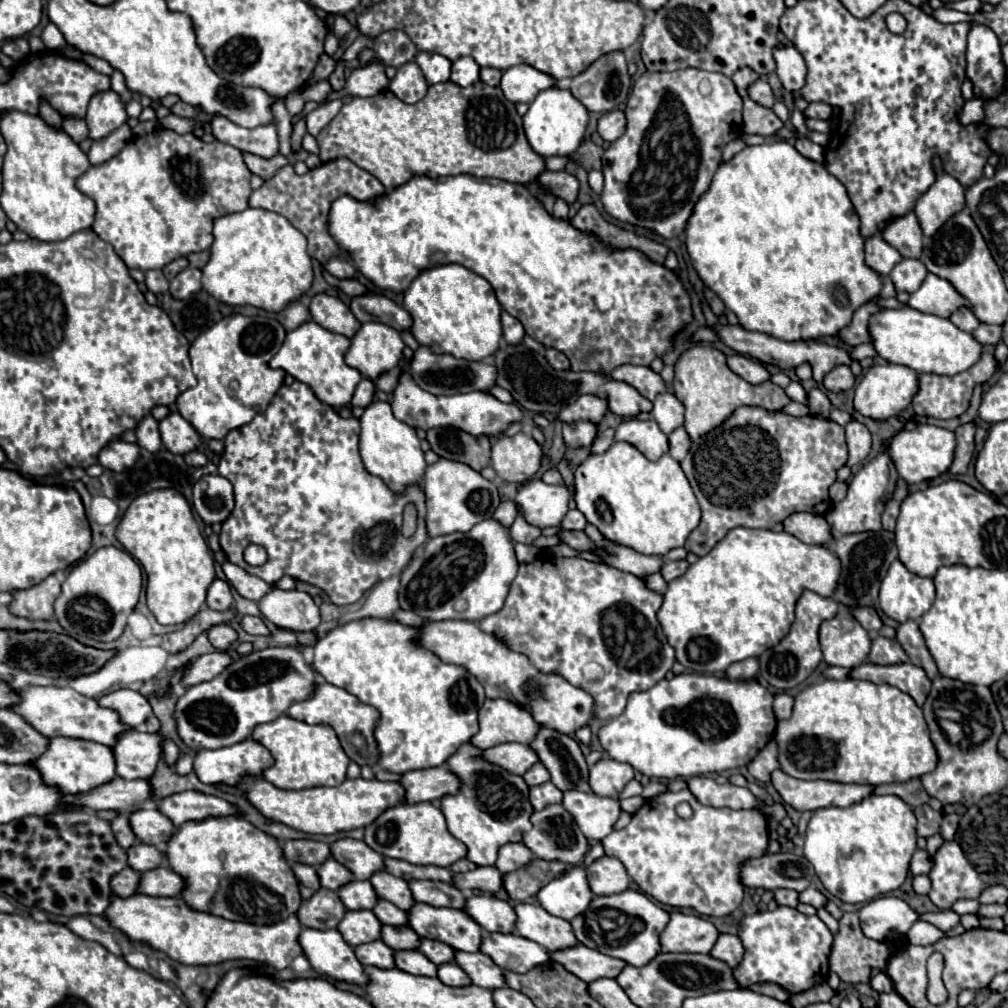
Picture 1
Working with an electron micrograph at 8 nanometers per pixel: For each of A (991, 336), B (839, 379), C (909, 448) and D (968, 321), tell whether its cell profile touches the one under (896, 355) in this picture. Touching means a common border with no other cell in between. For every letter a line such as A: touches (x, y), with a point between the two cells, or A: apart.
A: touches (977, 340)
B: apart
C: apart
D: touches (957, 326)

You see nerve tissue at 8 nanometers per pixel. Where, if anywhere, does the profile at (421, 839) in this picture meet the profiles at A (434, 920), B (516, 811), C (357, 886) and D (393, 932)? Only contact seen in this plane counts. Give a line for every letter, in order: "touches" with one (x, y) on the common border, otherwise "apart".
A: apart
B: touches (450, 831)
C: apart
D: apart

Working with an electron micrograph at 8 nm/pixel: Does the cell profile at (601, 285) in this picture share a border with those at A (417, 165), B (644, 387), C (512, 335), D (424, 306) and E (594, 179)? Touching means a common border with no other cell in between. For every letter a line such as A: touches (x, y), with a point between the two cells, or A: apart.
A: touches (456, 175)
B: touches (623, 364)
C: touches (517, 319)
D: touches (467, 269)
E: apart

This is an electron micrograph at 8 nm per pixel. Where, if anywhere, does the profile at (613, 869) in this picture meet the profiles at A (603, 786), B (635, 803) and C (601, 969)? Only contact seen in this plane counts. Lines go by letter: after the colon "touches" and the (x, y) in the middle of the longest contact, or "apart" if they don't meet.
A: apart
B: apart
C: apart

